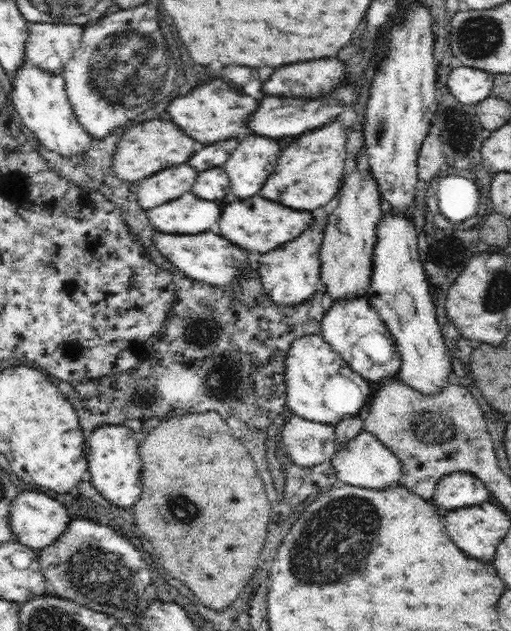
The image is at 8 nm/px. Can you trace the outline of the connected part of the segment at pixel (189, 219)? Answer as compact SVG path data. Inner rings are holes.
M187 192L174 200L147 210L155 230L174 234L196 234L216 228L222 206Z

